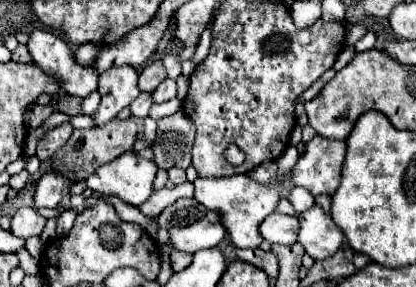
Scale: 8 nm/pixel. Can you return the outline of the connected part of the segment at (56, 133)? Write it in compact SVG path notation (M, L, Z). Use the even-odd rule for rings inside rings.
M68 122L50 128L50 130L48 130L40 140L38 140L36 156L38 156L40 160L48 160L48 158L50 158L50 156L60 148L60 146L66 144L66 140L70 138L72 130L74 130L74 128L72 128Z

